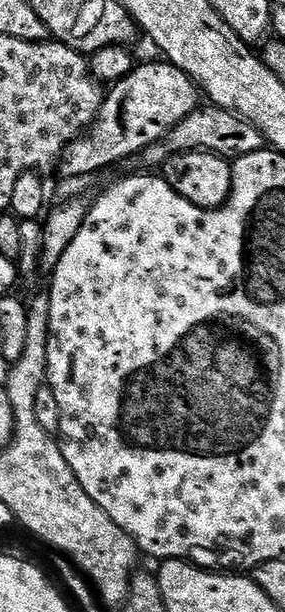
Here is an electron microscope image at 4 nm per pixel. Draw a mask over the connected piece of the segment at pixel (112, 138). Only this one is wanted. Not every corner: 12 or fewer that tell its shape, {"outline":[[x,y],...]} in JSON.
{"outline":[[138,64],[61,156],[71,179],[146,152],[200,106],[195,80]]}

